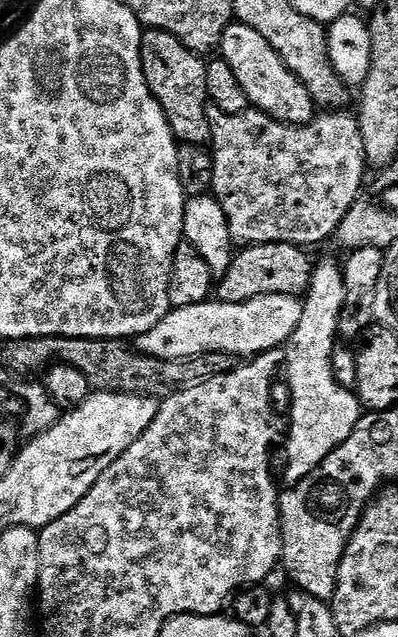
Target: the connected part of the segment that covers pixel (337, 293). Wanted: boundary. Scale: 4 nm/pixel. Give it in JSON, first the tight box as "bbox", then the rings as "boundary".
{"bbox":[285,259,362,484],"boundary":[[[324,259],[312,268],[312,280],[302,302],[302,321],[286,344],[288,391],[292,394],[292,428],[288,431],[285,484],[303,481],[336,447],[342,446],[362,414],[359,398],[336,379],[332,351],[338,345],[340,314],[344,308],[344,272],[339,262]]]}

